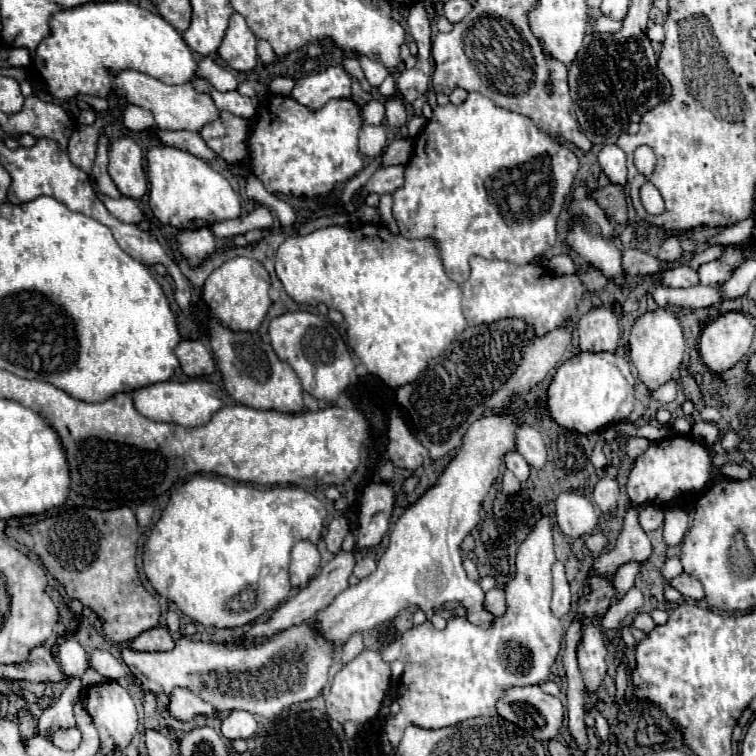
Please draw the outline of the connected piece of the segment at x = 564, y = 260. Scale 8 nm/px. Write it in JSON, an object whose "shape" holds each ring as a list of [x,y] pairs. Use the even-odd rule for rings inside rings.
{"shape":[[[556,255],[556,257],[552,257],[550,263],[548,263],[548,269],[550,269],[554,275],[576,273],[576,265],[574,265],[574,261],[572,261],[568,255]]]}

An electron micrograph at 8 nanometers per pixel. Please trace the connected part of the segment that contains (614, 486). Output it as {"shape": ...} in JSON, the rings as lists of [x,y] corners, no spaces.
{"shape":[[[600,479],[594,487],[594,503],[604,515],[612,513],[618,503],[618,483],[614,479]]]}

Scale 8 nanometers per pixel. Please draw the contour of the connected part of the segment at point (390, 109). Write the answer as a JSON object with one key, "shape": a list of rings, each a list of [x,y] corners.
{"shape":[[[388,99],[384,103],[384,107],[386,107],[386,123],[390,127],[402,127],[402,125],[406,125],[406,117],[408,115],[406,115],[406,107],[404,107],[402,101]]]}

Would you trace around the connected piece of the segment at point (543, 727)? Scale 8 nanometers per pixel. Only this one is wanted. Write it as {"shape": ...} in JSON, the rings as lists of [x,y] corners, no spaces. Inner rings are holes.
{"shape":[[[512,687],[498,703],[498,715],[518,725],[536,741],[550,741],[558,735],[564,711],[558,697],[534,687]]]}

